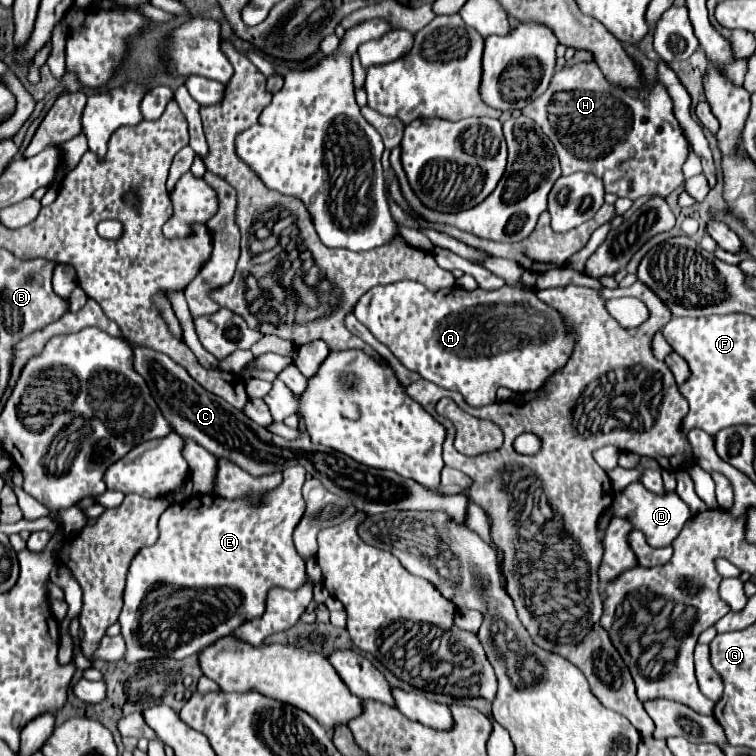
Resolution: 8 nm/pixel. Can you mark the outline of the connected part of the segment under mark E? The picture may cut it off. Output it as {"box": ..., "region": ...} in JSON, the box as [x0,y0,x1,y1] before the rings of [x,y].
{"box":[118,464,306,662],"region":[[[296,464],[292,467],[288,467],[288,470],[284,470],[284,482],[272,490],[270,494],[264,496],[264,506],[248,506],[244,500],[226,500],[226,498],[220,498],[220,496],[208,496],[208,494],[198,494],[198,496],[192,496],[188,498],[186,502],[182,504],[172,504],[162,516],[160,516],[160,522],[158,522],[158,530],[160,530],[160,538],[154,546],[148,546],[148,548],[142,548],[136,558],[132,560],[130,564],[130,570],[128,570],[128,578],[126,578],[126,590],[124,590],[124,608],[122,608],[122,614],[118,618],[120,626],[122,626],[122,636],[126,638],[126,656],[124,660],[126,662],[138,662],[138,660],[146,660],[146,658],[156,658],[156,656],[170,656],[170,658],[176,658],[176,660],[184,660],[186,656],[190,654],[196,654],[196,652],[202,652],[206,646],[212,644],[212,640],[218,640],[218,638],[224,638],[224,636],[230,636],[238,626],[242,626],[244,622],[248,620],[254,620],[254,618],[260,618],[264,614],[264,606],[266,606],[266,594],[270,588],[288,588],[288,590],[294,590],[298,588],[304,580],[306,580],[306,570],[304,570],[304,560],[298,556],[294,544],[292,544],[292,532],[298,524],[298,520],[302,518],[304,514],[304,498],[302,498],[302,484],[304,484],[304,468],[302,465]]]}

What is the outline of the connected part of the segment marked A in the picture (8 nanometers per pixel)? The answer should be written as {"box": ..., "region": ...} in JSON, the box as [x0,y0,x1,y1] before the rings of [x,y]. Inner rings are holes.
{"box":[354,280,572,408],"region":[[[400,280],[396,284],[370,288],[354,306],[354,314],[378,342],[390,348],[390,352],[408,370],[418,372],[422,378],[446,390],[460,392],[466,404],[474,408],[496,402],[498,386],[506,386],[514,392],[538,390],[554,370],[566,364],[572,352],[572,338],[566,336],[562,316],[554,308],[540,302],[536,294],[508,286],[498,290],[476,288],[472,292],[466,292],[460,286],[452,286],[430,292],[420,282]]]}

